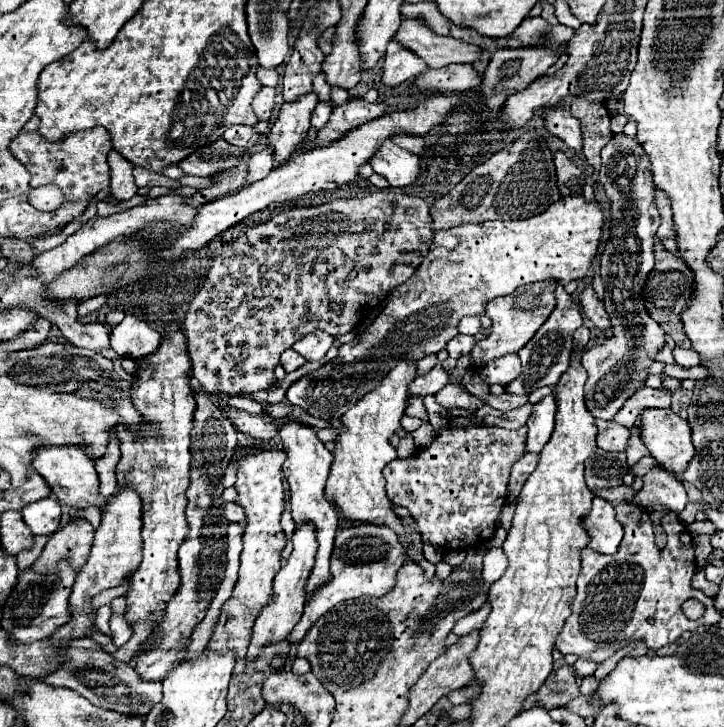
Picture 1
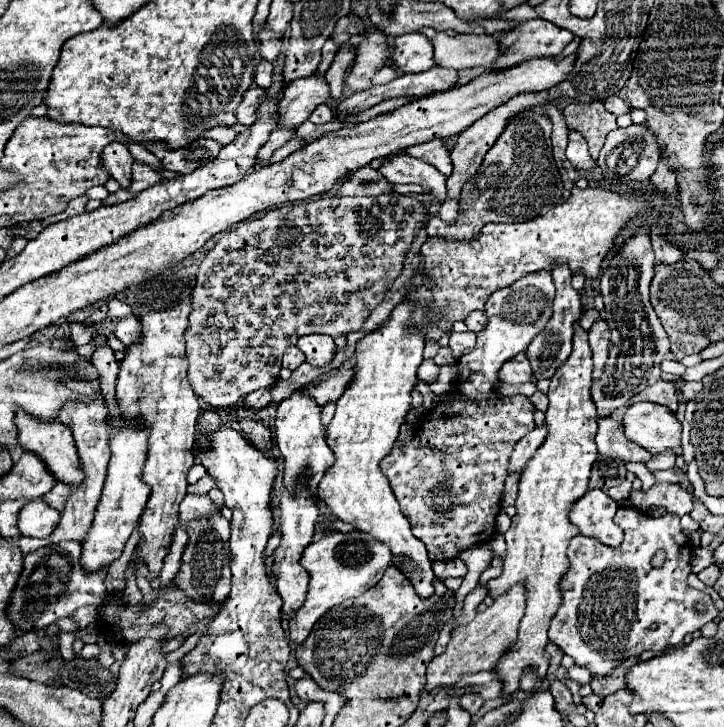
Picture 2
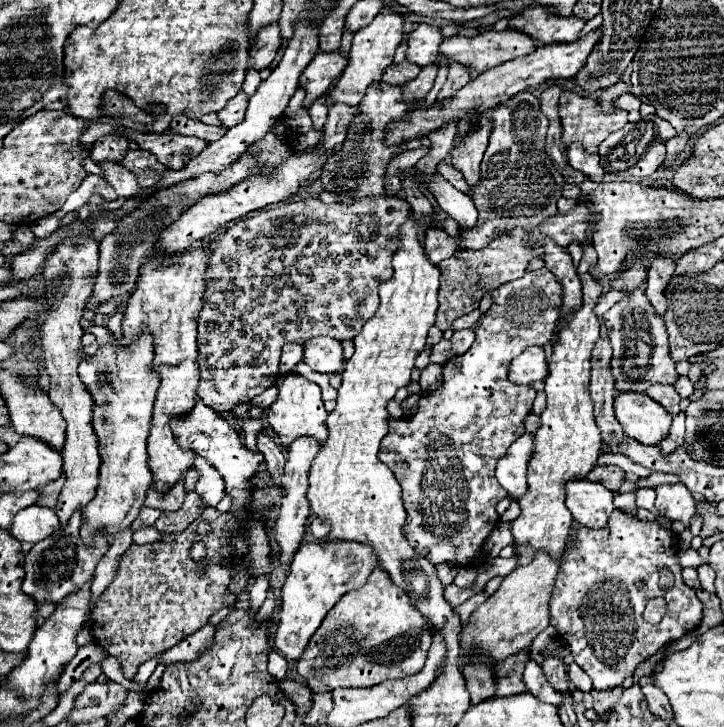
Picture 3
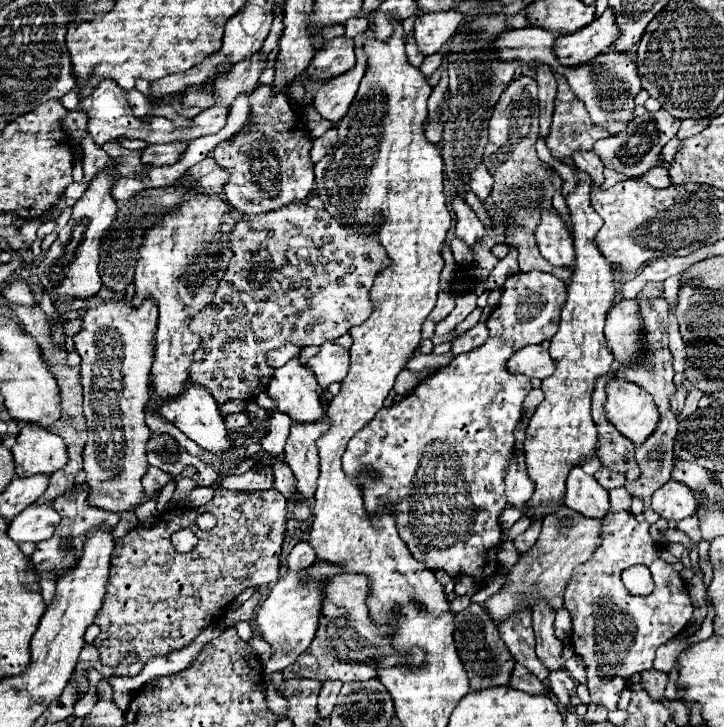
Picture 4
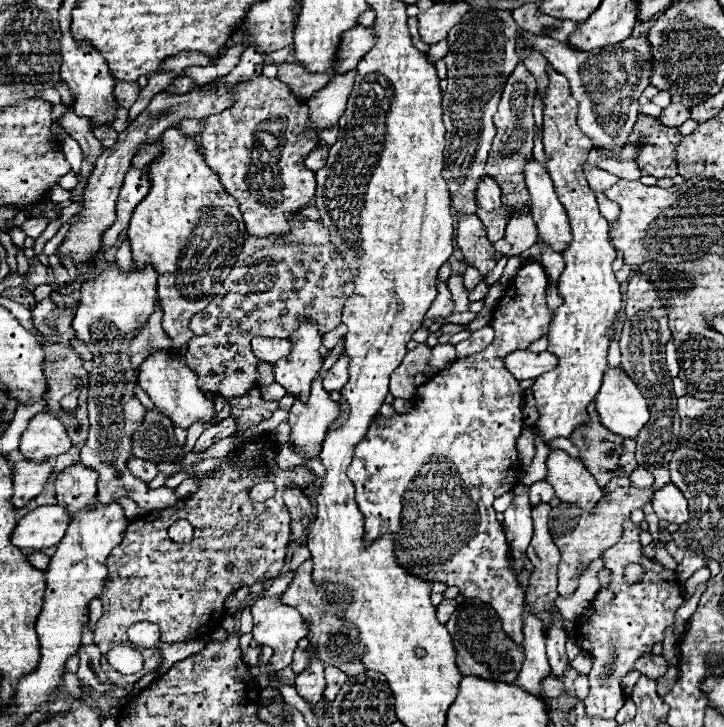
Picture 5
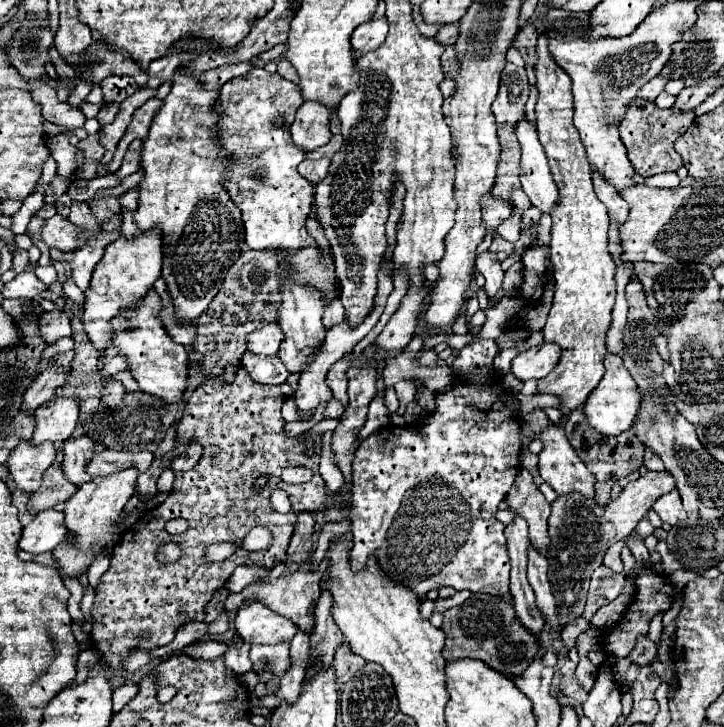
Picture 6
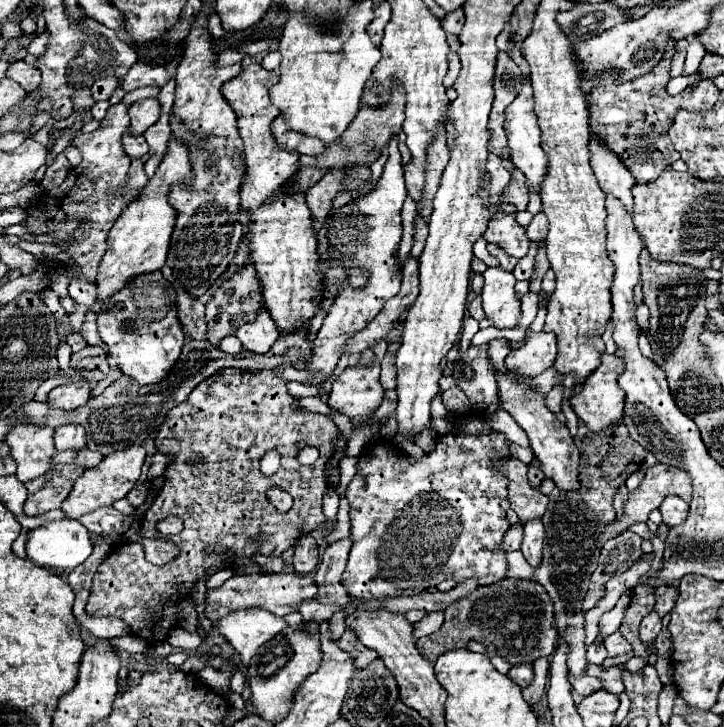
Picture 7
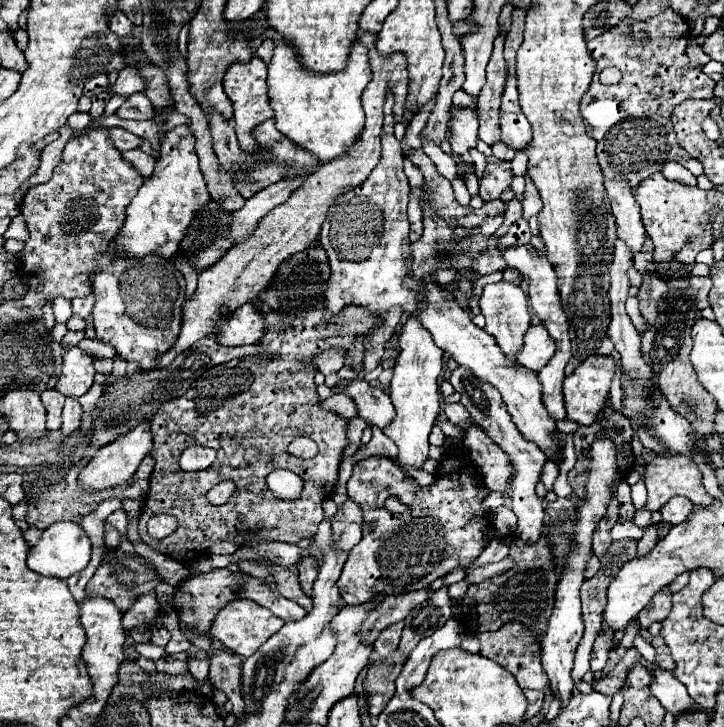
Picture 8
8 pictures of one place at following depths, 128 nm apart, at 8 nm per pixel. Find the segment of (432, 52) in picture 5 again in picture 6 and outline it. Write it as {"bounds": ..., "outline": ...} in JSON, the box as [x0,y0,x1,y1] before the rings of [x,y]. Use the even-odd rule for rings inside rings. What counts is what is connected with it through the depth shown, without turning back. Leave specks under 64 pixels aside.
{"bounds":[438,24,458,44],"outline":[[[444,24],[444,26],[440,26],[440,30],[438,30],[438,42],[442,42],[442,44],[456,44],[456,40],[458,40],[458,24]]]}

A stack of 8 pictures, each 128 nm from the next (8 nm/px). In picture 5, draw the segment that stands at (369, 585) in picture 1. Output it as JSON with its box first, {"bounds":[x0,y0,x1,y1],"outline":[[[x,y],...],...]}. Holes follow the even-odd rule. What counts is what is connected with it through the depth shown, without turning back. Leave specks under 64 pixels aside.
{"bounds":[252,596,308,672],"outline":[[[278,596],[258,598],[252,604],[252,616],[254,640],[276,652],[276,661],[271,661],[274,670],[278,672],[290,666],[298,640],[308,634],[302,616],[294,608],[282,604]]]}

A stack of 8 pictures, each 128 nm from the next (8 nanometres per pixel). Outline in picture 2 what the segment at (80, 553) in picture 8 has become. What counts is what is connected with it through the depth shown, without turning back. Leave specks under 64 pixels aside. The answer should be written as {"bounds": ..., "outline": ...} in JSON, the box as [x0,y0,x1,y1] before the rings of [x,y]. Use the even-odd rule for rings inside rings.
{"bounds":[18,500,60,538],"outline":[[[32,500],[20,510],[18,528],[22,536],[30,538],[48,538],[58,526],[60,512],[50,508],[44,500]]]}

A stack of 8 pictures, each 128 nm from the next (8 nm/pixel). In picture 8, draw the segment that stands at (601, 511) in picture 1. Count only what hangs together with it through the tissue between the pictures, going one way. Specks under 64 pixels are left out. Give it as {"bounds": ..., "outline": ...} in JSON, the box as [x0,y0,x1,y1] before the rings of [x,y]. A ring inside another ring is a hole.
{"bounds":[320,92,560,458],"outline":[[[386,92],[384,104],[384,126],[382,126],[382,158],[374,172],[366,178],[364,184],[342,194],[334,206],[328,208],[326,220],[320,230],[320,246],[326,250],[332,276],[330,288],[326,290],[326,318],[334,316],[346,304],[358,304],[368,308],[374,314],[386,312],[386,308],[400,306],[408,316],[416,316],[418,322],[432,334],[438,348],[442,348],[448,358],[456,360],[460,366],[470,368],[474,376],[482,382],[492,384],[500,394],[508,412],[518,426],[518,430],[538,444],[548,458],[560,446],[552,440],[556,422],[548,416],[542,404],[542,384],[538,382],[536,372],[528,368],[518,368],[514,362],[506,360],[496,340],[472,324],[470,314],[460,308],[454,294],[436,282],[424,278],[416,280],[412,276],[410,260],[410,222],[406,216],[406,204],[410,194],[408,178],[402,170],[402,148],[394,136],[394,116],[392,116],[394,96]]]}

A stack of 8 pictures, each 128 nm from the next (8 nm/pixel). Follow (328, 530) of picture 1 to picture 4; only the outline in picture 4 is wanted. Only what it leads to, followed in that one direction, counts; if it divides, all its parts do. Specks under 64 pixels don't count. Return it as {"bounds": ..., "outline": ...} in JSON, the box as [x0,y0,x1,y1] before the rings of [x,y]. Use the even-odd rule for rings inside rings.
{"bounds":[268,358,324,422],"outline":[[[300,358],[276,368],[268,384],[268,394],[276,400],[276,408],[298,422],[320,420],[324,408],[316,390],[314,372],[306,364],[300,364]]]}

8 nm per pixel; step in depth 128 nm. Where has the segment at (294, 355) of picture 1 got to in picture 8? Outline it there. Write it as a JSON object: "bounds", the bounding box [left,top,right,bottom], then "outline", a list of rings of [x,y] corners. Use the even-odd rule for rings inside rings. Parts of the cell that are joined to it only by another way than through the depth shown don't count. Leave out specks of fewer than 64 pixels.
{"bounds":[216,304,264,346],"outline":[[[242,304],[222,324],[216,338],[222,346],[246,346],[256,344],[264,334],[264,320],[254,304]]]}

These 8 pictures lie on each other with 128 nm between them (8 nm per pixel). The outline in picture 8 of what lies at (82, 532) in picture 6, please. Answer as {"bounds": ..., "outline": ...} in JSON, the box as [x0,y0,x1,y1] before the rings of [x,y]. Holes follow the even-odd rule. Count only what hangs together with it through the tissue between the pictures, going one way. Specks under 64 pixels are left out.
{"bounds":[78,424,152,490],"outline":[[[136,424],[126,434],[120,434],[114,442],[102,446],[94,454],[94,458],[88,462],[88,466],[80,472],[78,480],[84,490],[104,490],[104,488],[112,488],[112,486],[124,486],[134,476],[142,458],[150,454],[150,450],[152,450],[150,424]]]}

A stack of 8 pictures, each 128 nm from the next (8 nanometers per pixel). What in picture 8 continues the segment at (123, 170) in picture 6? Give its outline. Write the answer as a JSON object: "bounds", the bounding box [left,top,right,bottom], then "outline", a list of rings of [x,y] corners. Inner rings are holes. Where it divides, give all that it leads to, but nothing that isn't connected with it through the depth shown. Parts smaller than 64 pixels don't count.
{"bounds":[108,126,142,150],"outline":[[[118,126],[108,128],[108,136],[110,136],[110,140],[114,142],[114,146],[116,146],[118,150],[130,150],[130,148],[138,148],[138,146],[140,146],[140,142],[142,142],[138,136],[134,136],[134,134],[130,134],[128,130],[118,128]]]}

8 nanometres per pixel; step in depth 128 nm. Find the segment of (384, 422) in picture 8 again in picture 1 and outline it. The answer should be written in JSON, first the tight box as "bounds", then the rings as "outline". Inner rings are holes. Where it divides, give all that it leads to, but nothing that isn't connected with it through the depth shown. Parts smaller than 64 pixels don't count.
{"bounds":[292,332,334,362],"outline":[[[314,332],[314,334],[306,334],[292,348],[312,362],[312,360],[322,360],[332,344],[334,344],[334,336],[326,332]]]}

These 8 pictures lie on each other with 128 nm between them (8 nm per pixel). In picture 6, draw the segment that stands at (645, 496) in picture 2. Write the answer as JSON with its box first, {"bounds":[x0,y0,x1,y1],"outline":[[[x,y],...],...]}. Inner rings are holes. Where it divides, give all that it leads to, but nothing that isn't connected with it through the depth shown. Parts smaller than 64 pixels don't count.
{"bounds":[654,490,686,526],"outline":[[[672,490],[672,492],[664,494],[662,498],[658,498],[656,504],[654,504],[654,510],[662,518],[662,522],[666,522],[670,526],[676,526],[676,524],[686,522],[686,510],[682,506],[680,492],[678,490]]]}

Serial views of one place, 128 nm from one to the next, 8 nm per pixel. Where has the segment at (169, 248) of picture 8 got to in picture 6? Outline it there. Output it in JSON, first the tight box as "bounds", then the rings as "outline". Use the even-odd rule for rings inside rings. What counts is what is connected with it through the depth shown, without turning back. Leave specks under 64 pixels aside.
{"bounds":[82,228,162,348],"outline":[[[152,228],[150,232],[140,232],[132,238],[120,236],[114,244],[106,246],[102,260],[94,268],[90,288],[84,292],[86,304],[82,322],[84,330],[88,332],[96,348],[112,348],[108,322],[118,314],[118,310],[130,308],[148,292],[148,288],[158,280],[160,268],[162,268],[162,236],[158,236],[158,228]]]}

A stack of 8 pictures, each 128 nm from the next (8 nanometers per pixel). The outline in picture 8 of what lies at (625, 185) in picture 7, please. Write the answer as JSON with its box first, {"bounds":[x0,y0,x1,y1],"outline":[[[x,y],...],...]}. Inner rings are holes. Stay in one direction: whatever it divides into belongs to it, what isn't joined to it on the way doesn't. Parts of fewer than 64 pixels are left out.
{"bounds":[604,178,646,254],"outline":[[[612,178],[604,180],[610,204],[612,204],[612,214],[616,216],[616,226],[618,226],[618,238],[626,242],[626,246],[636,254],[638,248],[642,248],[646,230],[640,218],[640,208],[638,202],[634,200],[634,194],[626,180],[622,178]]]}

